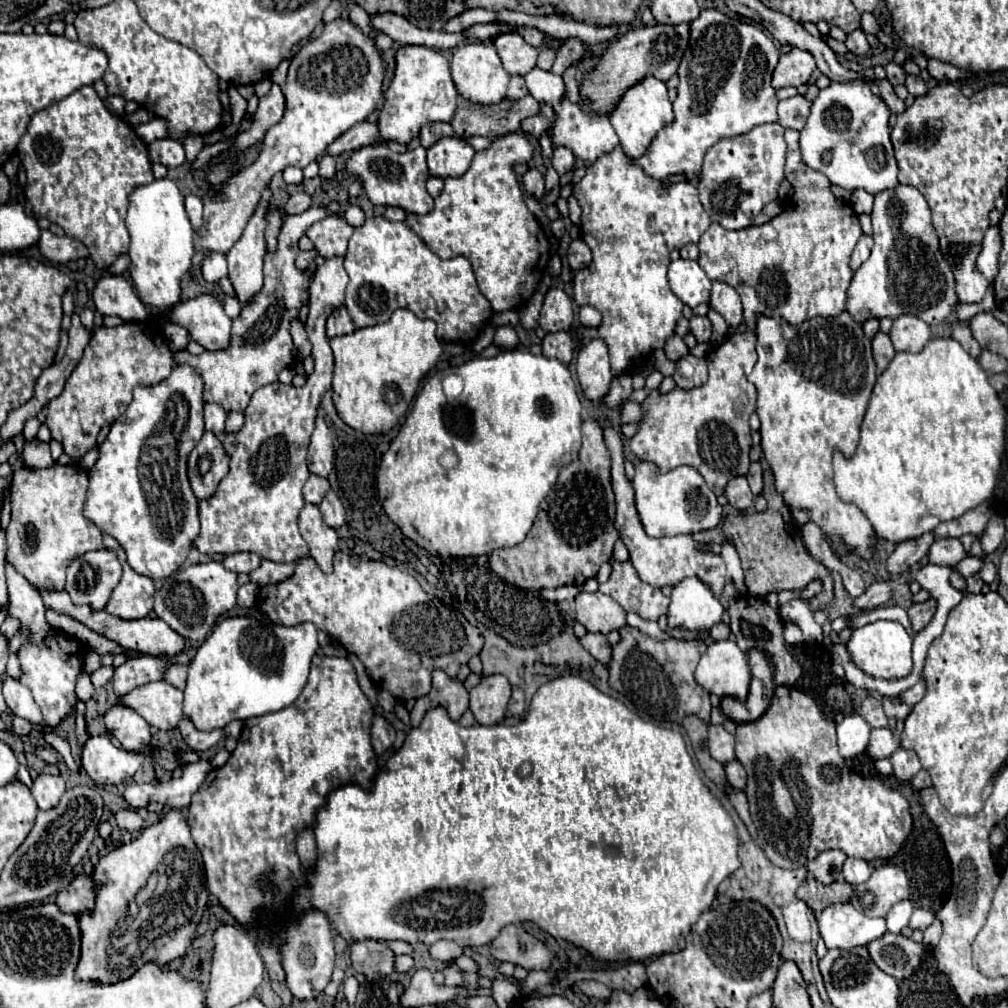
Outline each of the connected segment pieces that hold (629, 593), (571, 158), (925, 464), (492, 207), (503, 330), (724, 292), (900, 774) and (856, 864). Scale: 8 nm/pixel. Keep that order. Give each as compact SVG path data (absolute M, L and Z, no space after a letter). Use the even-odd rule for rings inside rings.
M613 561L613 573L605 583L599 585L599 591L611 595L625 611L635 611L645 619L657 621L659 615L665 615L669 607L669 597L665 597L661 589L643 583L629 561Z
M555 147L553 157L551 157L551 163L553 163L555 171L557 171L559 175L563 175L563 173L567 173L567 171L573 169L573 165L575 165L575 155L573 155L567 147Z
M931 339L925 349L917 355L913 353L897 353L887 371L883 371L877 377L873 387L869 407L865 413L865 419L861 423L861 437L857 451L851 457L843 457L841 453L833 453L833 471L835 471L835 487L843 501L855 503L865 517L869 519L873 531L877 537L889 541L889 543L901 543L909 539L917 539L923 533L931 533L939 523L951 521L961 517L965 511L975 509L983 501L987 501L993 495L997 473L1001 467L1001 455L1005 449L1005 409L997 397L997 391L989 385L989 373L979 365L977 359L973 359L955 339Z
M517 133L499 137L491 143L489 149L475 153L471 167L465 171L465 175L455 179L453 177L445 179L445 189L435 199L435 209L431 213L423 217L409 215L405 219L409 227L417 235L421 235L423 241L431 247L431 251L435 251L441 259L453 259L459 255L469 259L481 293L491 301L491 307L497 313L507 309L519 309L529 301L551 255L551 243L543 227L535 219L535 215L527 209L517 175L513 171L515 163L527 163L531 161L531 157L533 157L533 145L529 137L523 137Z
M497 327L495 331L495 341L493 341L497 347L503 347L503 349L511 349L511 347L517 347L519 345L519 339L517 339L517 333L513 327Z
M713 281L713 291L711 291L711 303L709 305L717 313L723 315L723 319L729 327L737 327L737 325L743 323L741 299L731 285L727 285L723 281Z
M897 749L889 757L889 761L893 765L893 775L901 781L911 781L921 771L921 763L919 763L917 755L907 749Z
M847 857L845 863L843 863L843 869L841 869L843 877L847 883L851 885L859 885L859 883L865 883L871 875L871 867L867 861L863 859L857 859L857 857Z

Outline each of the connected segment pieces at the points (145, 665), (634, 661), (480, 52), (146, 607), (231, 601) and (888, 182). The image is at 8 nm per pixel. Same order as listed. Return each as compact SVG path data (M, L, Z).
M187 653L175 655L175 657L151 657L143 655L139 659L127 659L121 667L115 669L113 675L113 687L117 695L125 695L131 689L145 685L149 681L161 681L163 671L167 669L169 663L183 663L189 665Z
M625 625L619 629L621 641L613 645L613 659L609 663L609 685L617 693L625 695L639 711L651 715L657 721L681 725L689 715L697 715L709 723L711 703L709 693L693 679L695 667L705 653L703 641L655 641L635 627Z
M475 41L475 43L465 43L465 45L457 47L453 51L453 59L451 59L451 75L453 75L453 83L459 91L459 95L471 103L493 105L493 103L499 103L501 99L505 99L509 73L503 69L493 41Z
M123 565L123 577L113 589L105 611L119 619L143 619L153 609L155 583Z
M195 563L165 579L155 595L155 613L185 639L203 641L213 631L217 617L235 607L237 589L237 575L227 571L221 563Z
M865 81L831 83L813 101L811 115L799 137L801 159L807 167L821 171L833 185L847 191L865 189L875 195L899 185L897 161L889 141L889 109L875 97Z

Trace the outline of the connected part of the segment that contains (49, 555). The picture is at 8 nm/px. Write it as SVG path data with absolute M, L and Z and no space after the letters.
M55 463L47 469L21 467L11 479L11 521L7 525L7 561L39 591L63 591L67 565L93 549L103 549L101 531L83 517L87 471Z

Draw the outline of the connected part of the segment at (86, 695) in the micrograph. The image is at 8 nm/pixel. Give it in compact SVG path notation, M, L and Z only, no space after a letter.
M85 671L77 677L77 689L75 689L75 693L77 693L77 697L81 701L91 699L91 695L93 695L93 683L91 683L91 679L89 679L89 675Z

